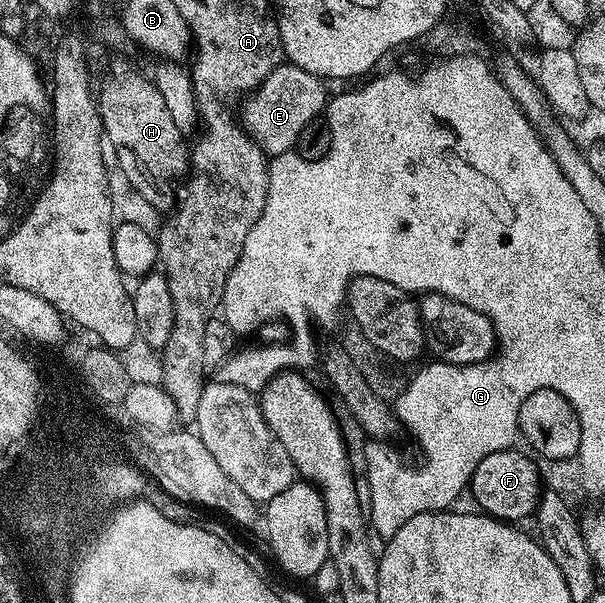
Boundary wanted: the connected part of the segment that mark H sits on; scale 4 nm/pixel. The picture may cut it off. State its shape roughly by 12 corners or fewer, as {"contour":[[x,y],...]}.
{"contour":[[126,60],[97,89],[132,189],[173,209],[190,148],[160,90]]}

